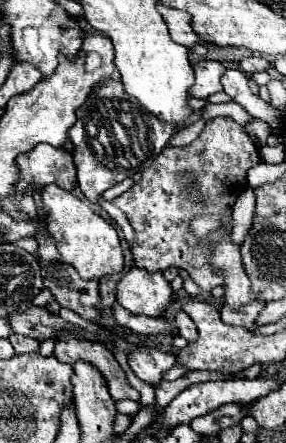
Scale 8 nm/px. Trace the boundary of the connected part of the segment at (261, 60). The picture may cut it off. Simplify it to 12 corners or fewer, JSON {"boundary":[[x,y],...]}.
{"boundary":[[250,56],[241,60],[245,73],[267,71],[269,59]]}

